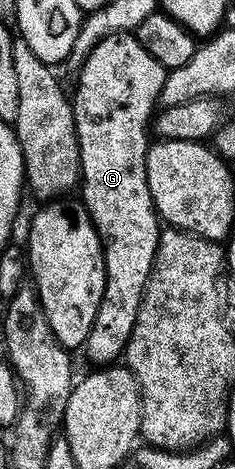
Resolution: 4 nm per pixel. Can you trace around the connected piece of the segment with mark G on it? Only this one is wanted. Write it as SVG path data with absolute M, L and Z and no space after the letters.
M120 33L118 35L106 35L101 41L97 41L97 45L93 45L93 49L85 57L82 67L78 68L79 84L75 87L75 95L71 99L71 108L73 109L73 117L75 118L75 135L79 138L79 156L81 157L81 202L86 207L89 217L93 221L93 225L97 229L100 239L103 240L103 260L105 261L105 293L101 305L97 305L97 317L93 317L93 329L89 333L85 344L85 352L89 358L95 362L95 365L111 365L116 362L115 359L124 354L127 350L127 342L133 333L133 325L137 321L137 313L141 309L141 301L145 293L145 285L149 281L149 273L153 269L153 261L157 253L157 245L159 244L159 233L161 230L161 220L159 212L155 210L155 202L149 193L149 181L147 180L147 148L149 146L149 138L147 139L147 131L149 135L149 124L152 122L153 116L157 111L159 103L159 94L165 85L165 77L167 76L167 68L163 67L153 56L141 46L141 41L137 41L134 34Z

